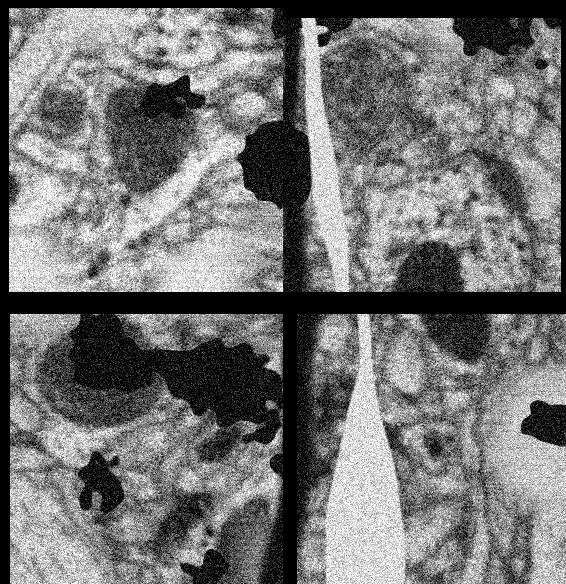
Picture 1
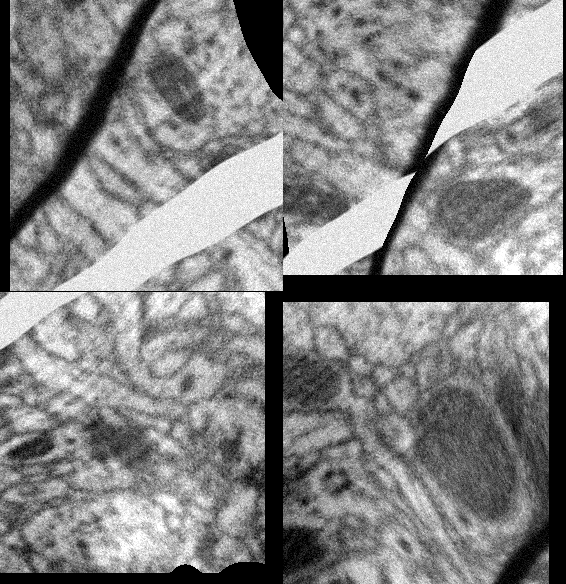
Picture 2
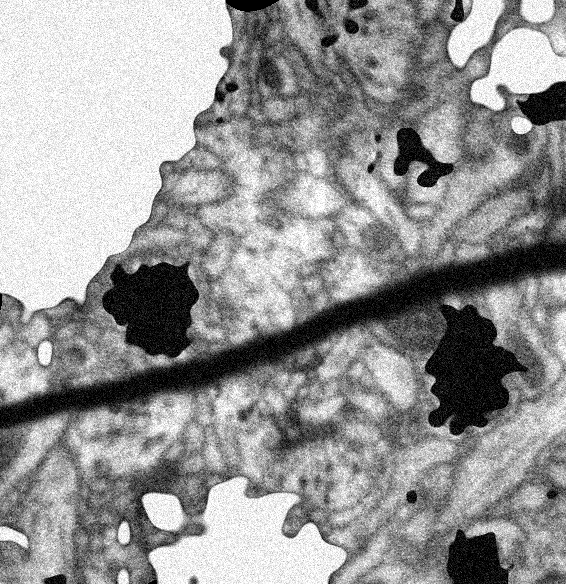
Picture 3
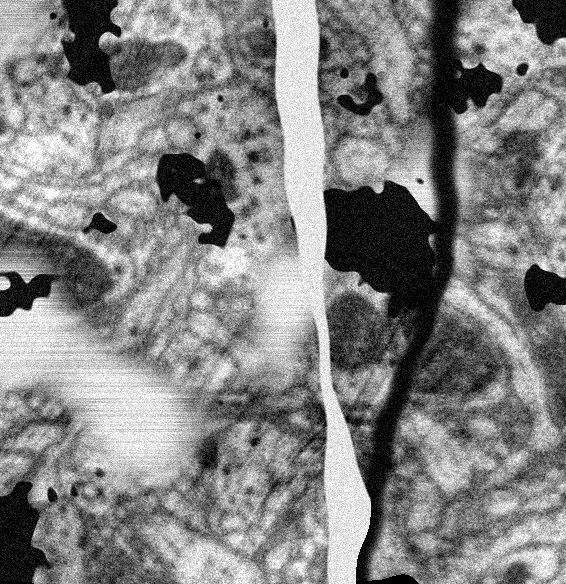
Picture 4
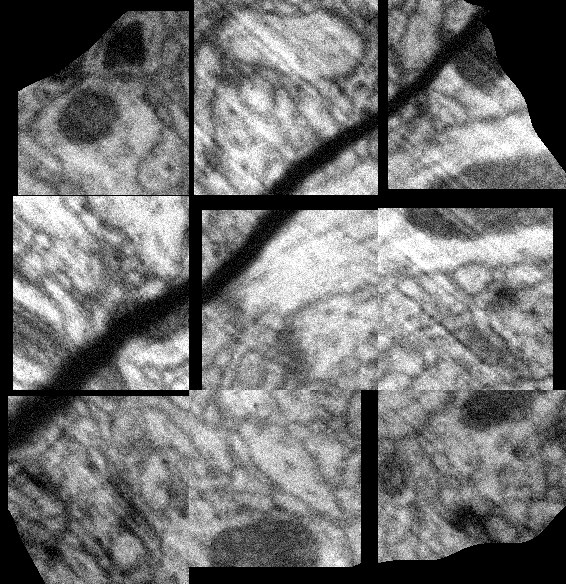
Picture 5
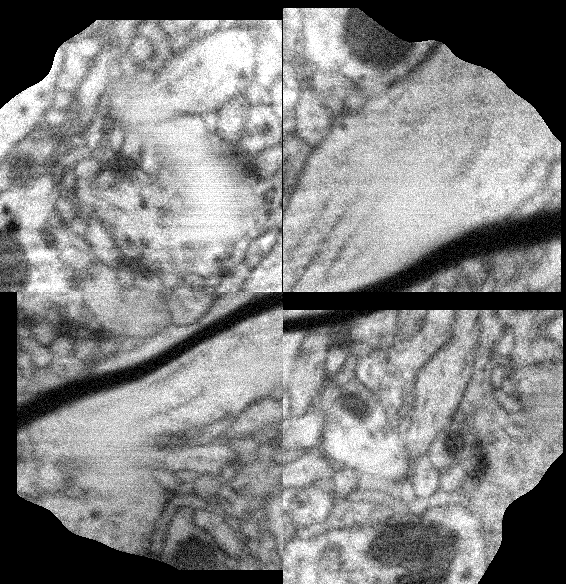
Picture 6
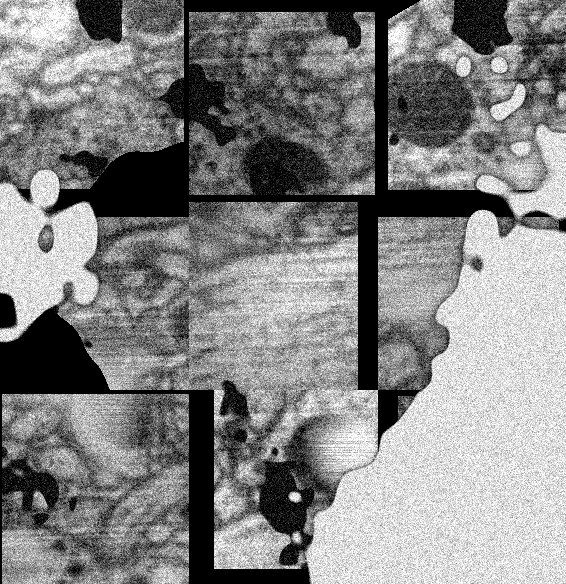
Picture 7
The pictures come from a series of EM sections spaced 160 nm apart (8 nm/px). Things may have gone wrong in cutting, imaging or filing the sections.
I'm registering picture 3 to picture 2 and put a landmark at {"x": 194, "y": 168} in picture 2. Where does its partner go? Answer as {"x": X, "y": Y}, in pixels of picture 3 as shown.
{"x": 261, "y": 104}

